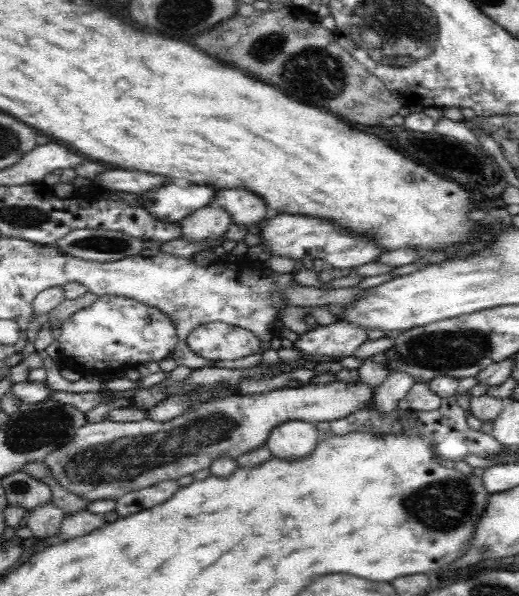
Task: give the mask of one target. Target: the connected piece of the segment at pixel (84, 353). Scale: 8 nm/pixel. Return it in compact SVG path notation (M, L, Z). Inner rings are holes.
M103 295L88 307L75 311L62 324L58 340L59 356L65 366L81 373L83 370L113 370L131 364L159 362L174 350L177 334L169 317L159 309L129 297Z

